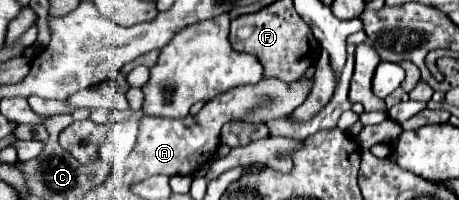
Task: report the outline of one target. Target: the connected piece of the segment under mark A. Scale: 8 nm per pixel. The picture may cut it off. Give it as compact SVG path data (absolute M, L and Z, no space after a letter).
M260 80L254 86L238 86L234 90L228 90L224 94L218 94L216 98L208 100L204 108L196 116L186 118L152 118L144 116L138 122L138 138L134 144L134 150L126 158L126 172L124 180L126 184L140 182L154 174L192 174L200 164L212 158L212 154L218 148L220 142L220 128L230 120L242 120L242 122L268 122L272 118L280 118L284 114L294 112L310 94L312 80L308 82L294 82L286 84L282 80Z

